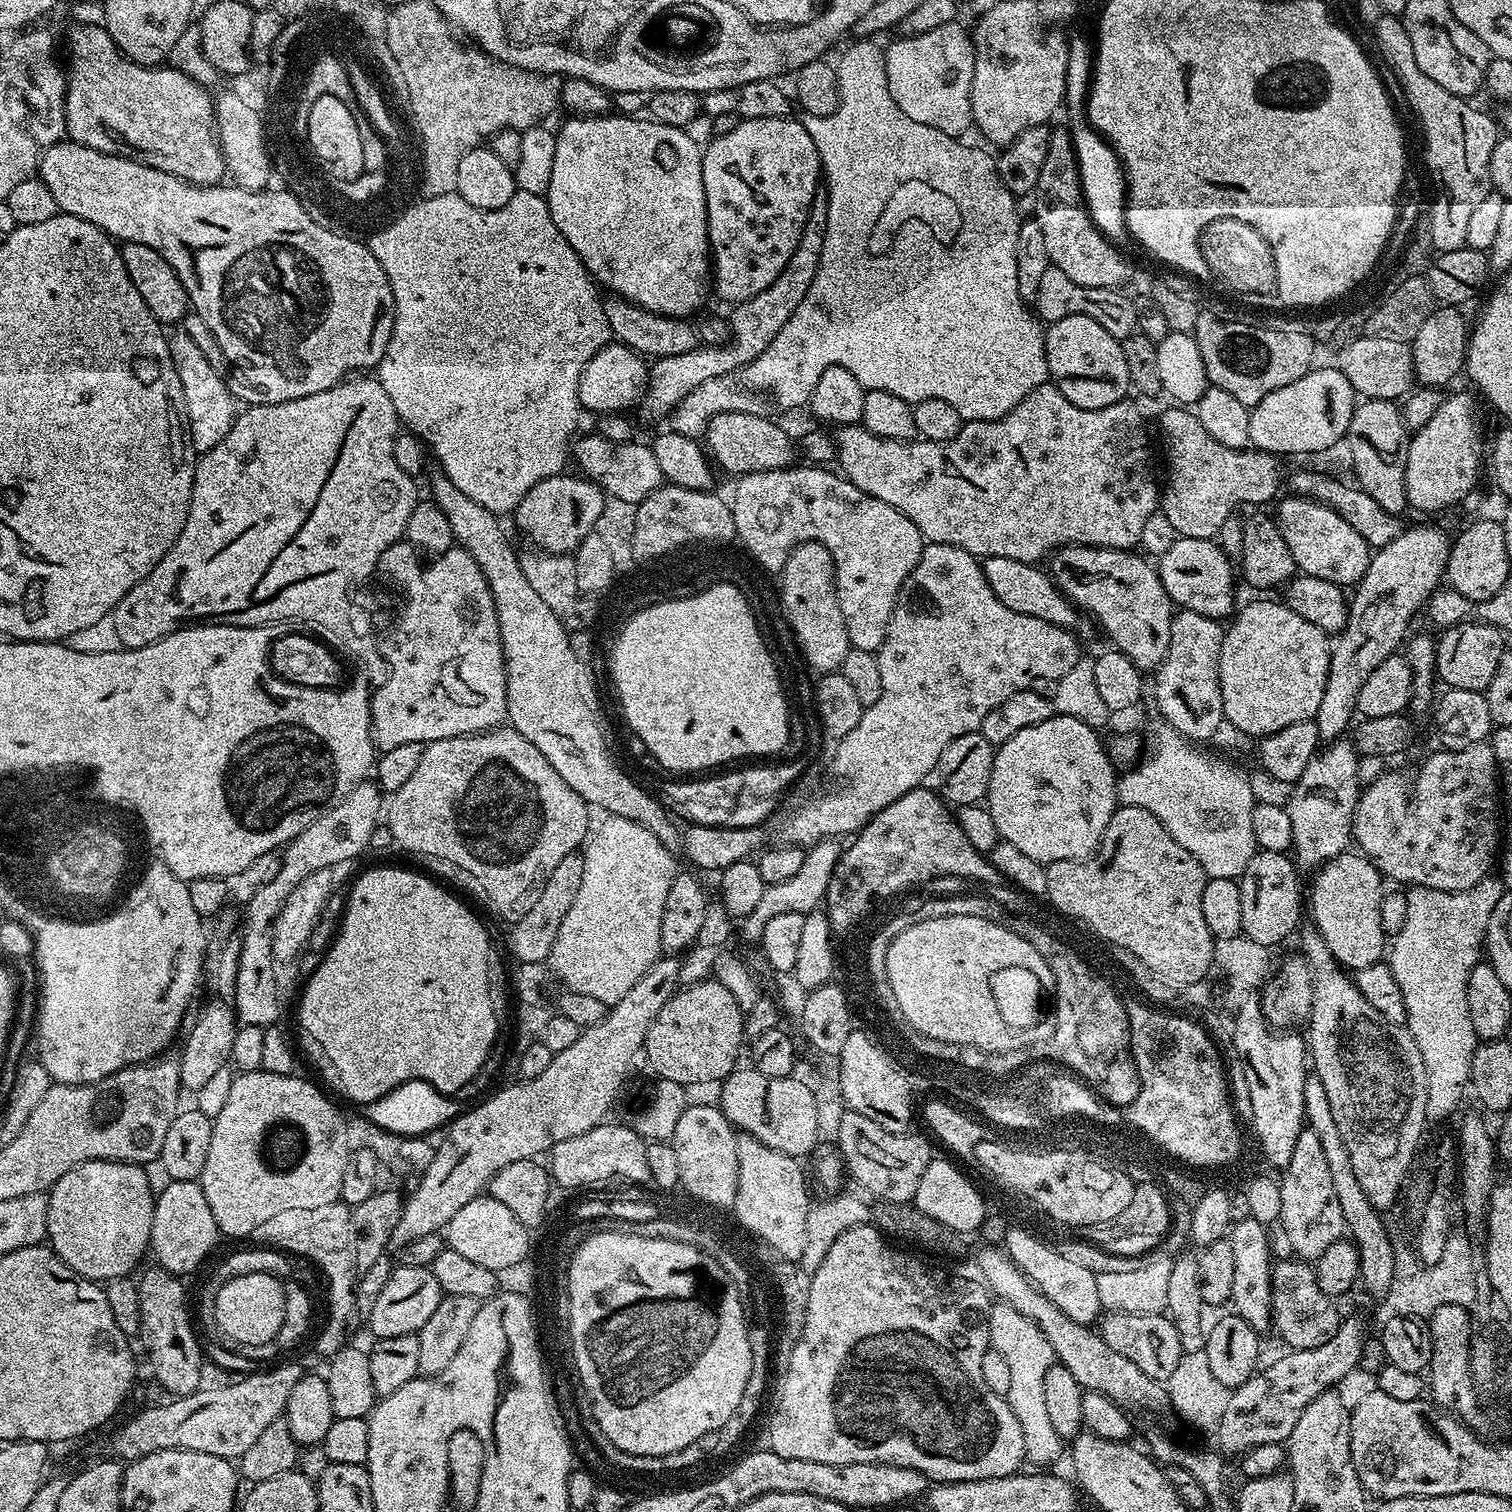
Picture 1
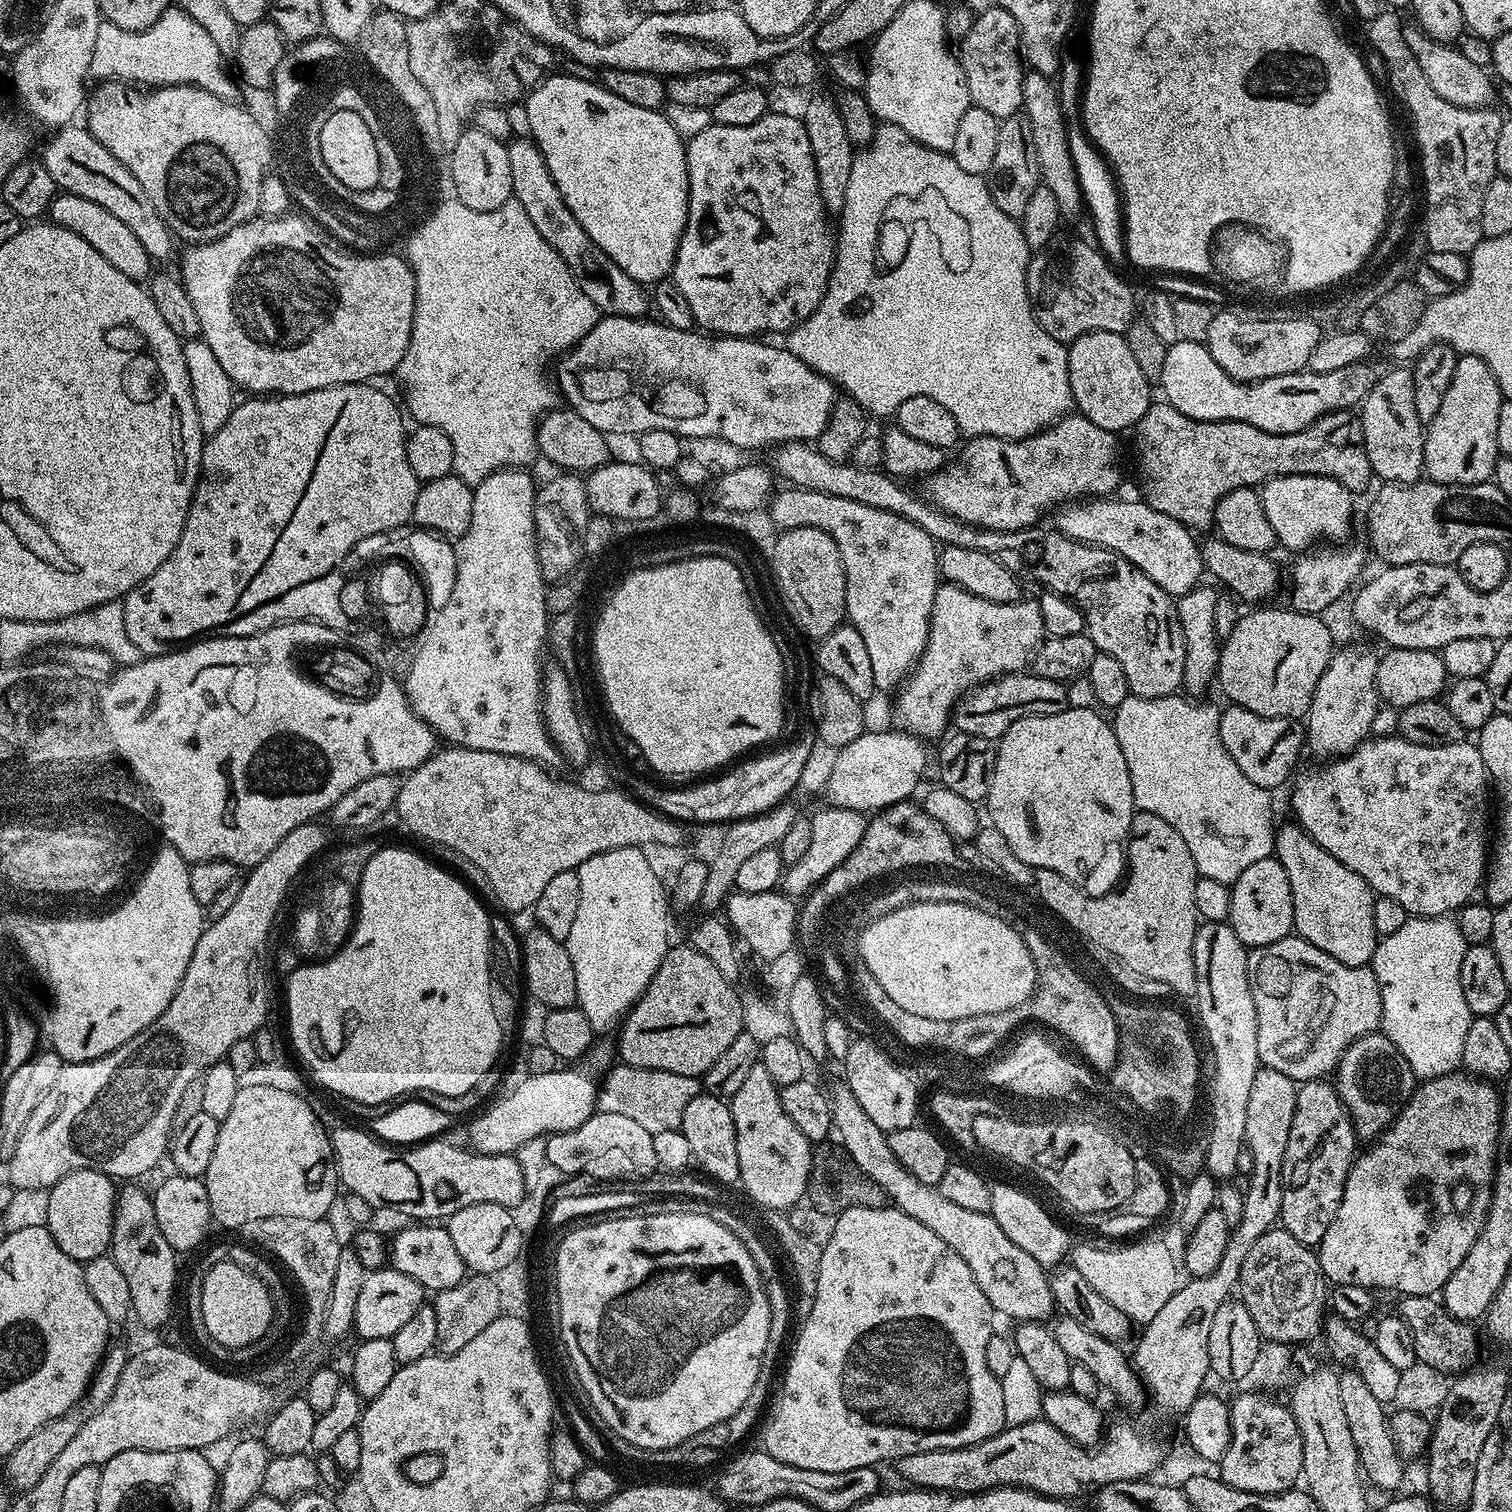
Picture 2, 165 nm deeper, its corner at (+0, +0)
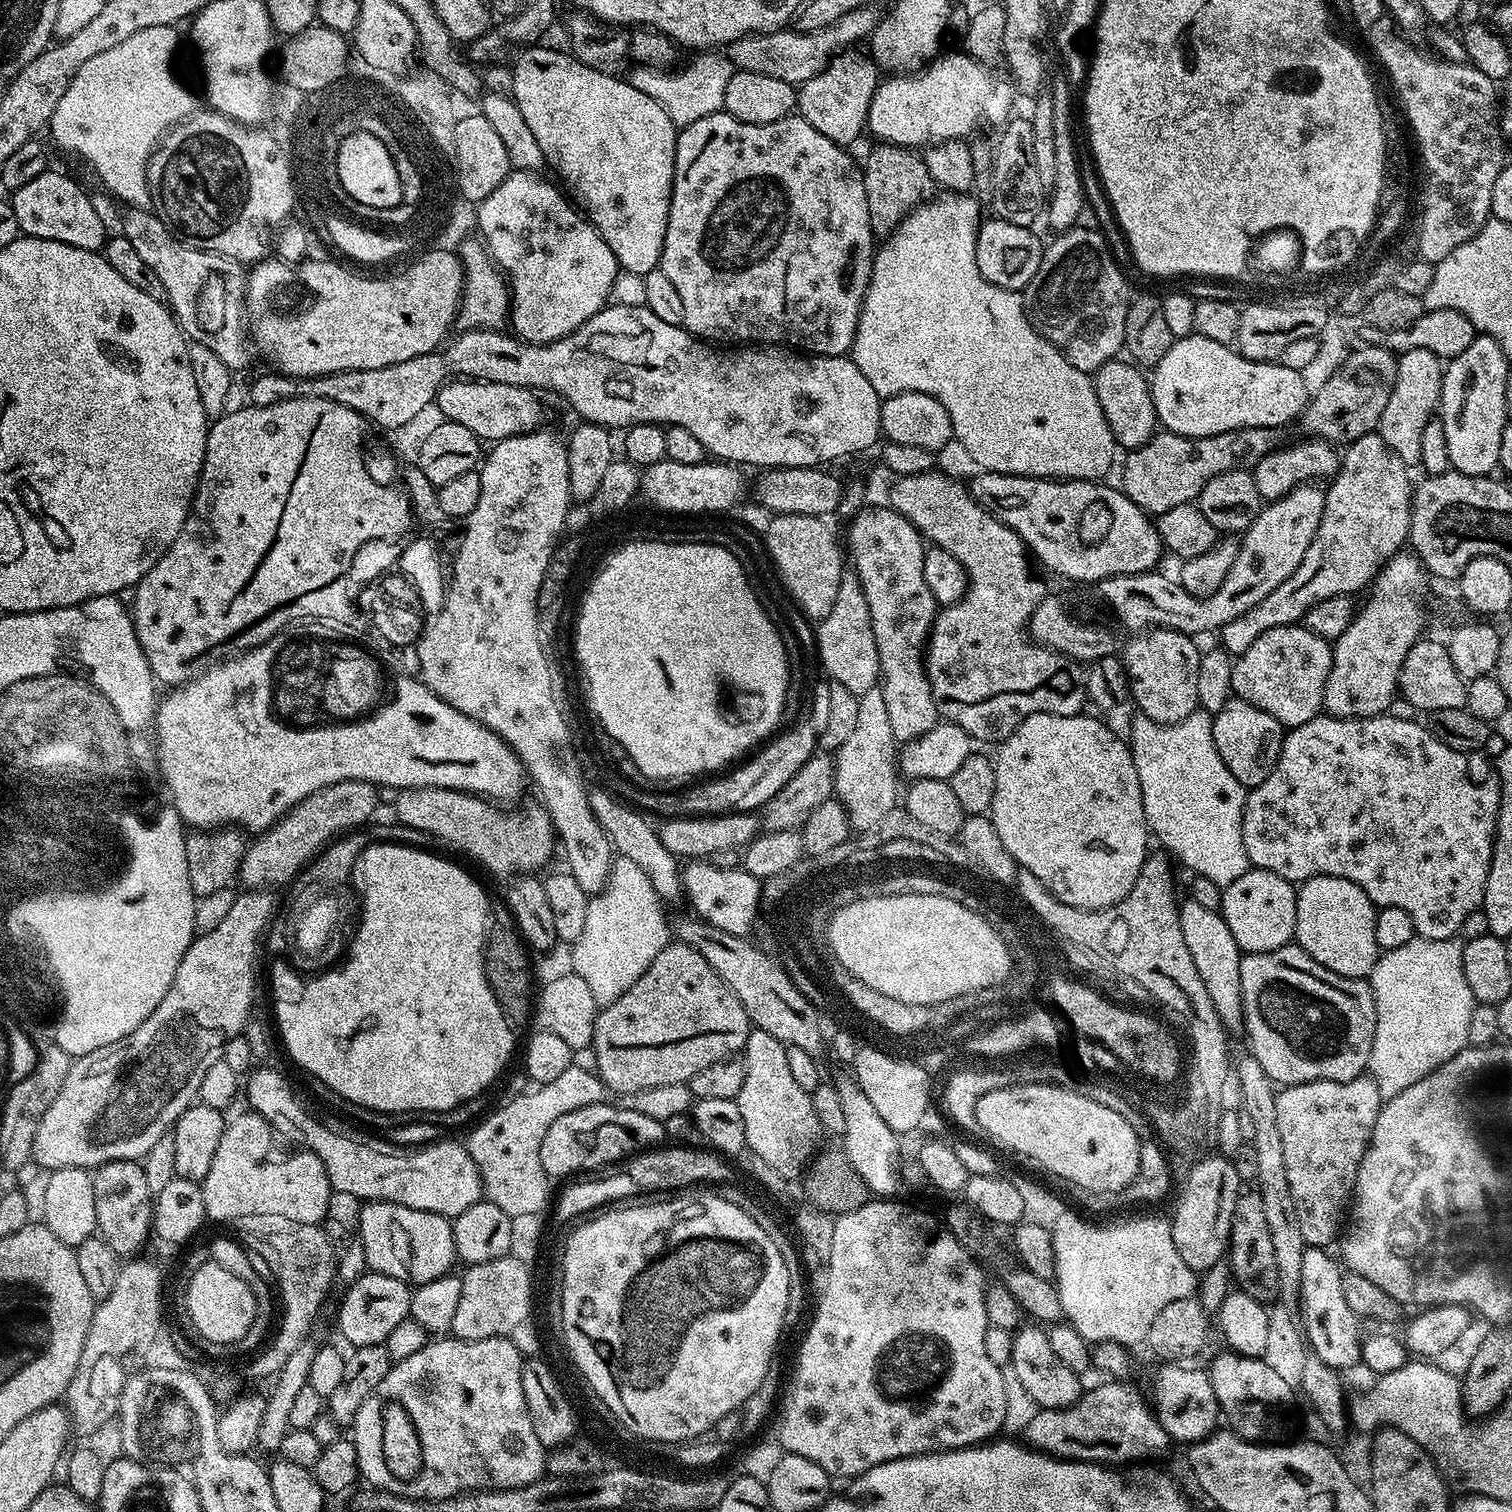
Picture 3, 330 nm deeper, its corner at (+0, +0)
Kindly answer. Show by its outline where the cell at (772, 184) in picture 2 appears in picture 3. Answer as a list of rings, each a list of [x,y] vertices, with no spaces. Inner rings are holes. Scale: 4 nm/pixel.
[[[721,110],[710,114],[706,118],[698,118],[698,122],[690,122],[679,129],[676,138],[676,157],[674,158],[674,182],[672,183],[672,197],[670,198],[670,214],[666,222],[666,238],[662,246],[659,268],[666,274],[666,278],[670,278],[670,283],[678,289],[678,295],[682,298],[682,306],[686,309],[683,327],[687,328],[693,336],[705,342],[740,340],[736,342],[763,342],[765,345],[783,345],[813,356],[842,356],[851,353],[852,343],[856,337],[856,327],[860,321],[860,307],[872,277],[872,261],[874,259],[874,243],[872,244],[872,240],[874,241],[874,229],[872,227],[870,206],[866,202],[866,186],[864,185],[864,174],[861,165],[857,161],[855,164],[852,161],[851,154],[848,152],[851,151],[847,147],[830,142],[830,138],[826,138],[826,134],[822,134],[819,130],[814,130],[814,126],[810,126],[810,122],[806,122],[799,114],[784,116],[778,122],[747,124],[746,122],[738,122],[738,118],[734,118],[730,113]]]

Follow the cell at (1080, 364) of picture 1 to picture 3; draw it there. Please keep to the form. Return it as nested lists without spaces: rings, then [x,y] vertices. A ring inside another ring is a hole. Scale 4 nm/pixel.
[[[1124,358],[1108,360],[1095,372],[1094,383],[1098,402],[1102,402],[1102,414],[1106,414],[1106,422],[1121,449],[1137,448],[1156,435],[1158,421],[1152,401],[1150,380],[1135,363]]]

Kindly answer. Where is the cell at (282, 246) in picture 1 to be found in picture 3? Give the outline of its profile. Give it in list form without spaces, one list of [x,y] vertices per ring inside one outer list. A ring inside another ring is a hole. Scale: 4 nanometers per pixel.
[[[437,253],[433,256],[418,256],[417,262],[410,268],[407,275],[392,280],[388,274],[381,276],[363,276],[352,268],[343,268],[332,260],[312,260],[308,258],[299,266],[293,266],[279,258],[265,258],[251,265],[247,273],[247,284],[244,287],[244,306],[246,309],[246,324],[250,329],[250,340],[255,351],[260,352],[272,363],[271,367],[281,376],[307,378],[310,376],[325,376],[342,370],[378,370],[382,366],[394,366],[394,362],[406,362],[406,358],[418,358],[422,354],[437,351],[445,343],[452,324],[457,323],[460,311],[460,297],[464,295],[464,283],[460,281],[460,268],[452,256]]]

